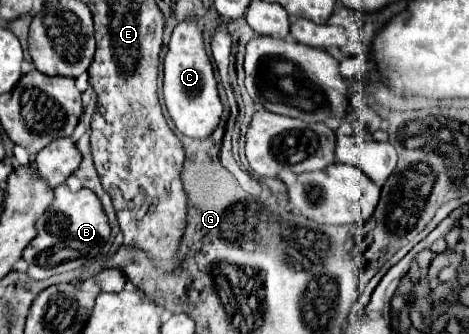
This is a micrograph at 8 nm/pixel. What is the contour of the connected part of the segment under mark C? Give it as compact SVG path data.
M196 17L180 21L172 31L168 53L164 57L164 101L176 129L188 137L206 139L220 123L222 103L218 97L212 63L204 51L202 27Z

